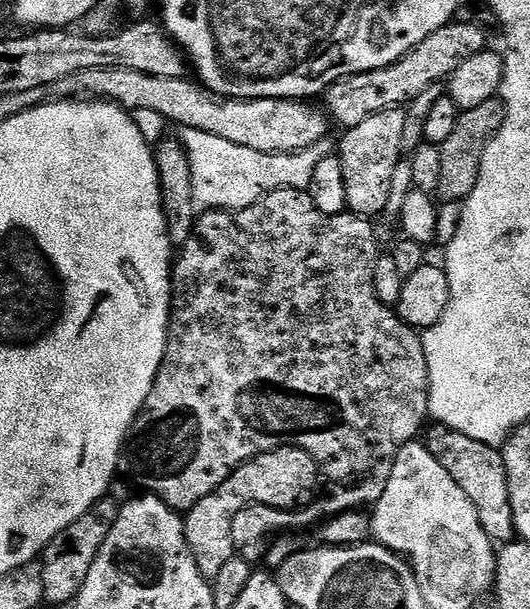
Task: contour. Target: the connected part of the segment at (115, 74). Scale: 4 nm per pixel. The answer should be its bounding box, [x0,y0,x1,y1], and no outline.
[53,67,329,153]

